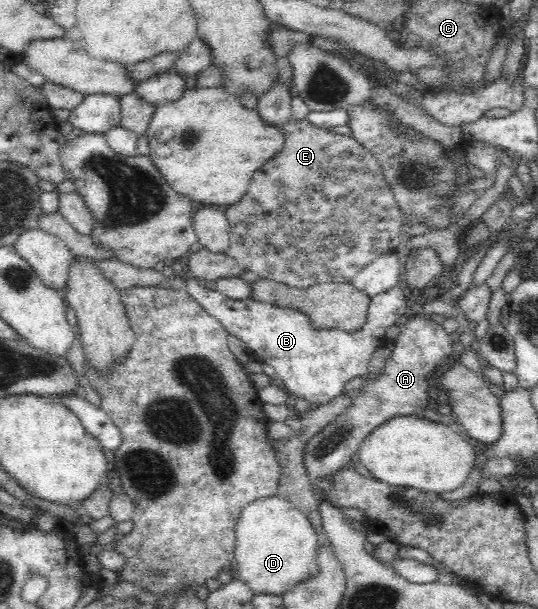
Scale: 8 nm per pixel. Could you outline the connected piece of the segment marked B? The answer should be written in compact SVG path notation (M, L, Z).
M397 250L387 252L383 256L379 256L373 262L369 262L363 266L355 276L350 280L350 283L357 289L362 290L369 298L371 303L368 306L368 315L365 322L353 332L343 332L342 330L315 330L310 325L310 320L301 314L298 310L292 308L279 308L272 304L264 302L253 302L251 299L235 299L225 298L223 294L215 289L207 289L201 287L198 279L191 278L188 274L185 277L188 279L188 285L184 286L186 291L213 317L215 317L222 327L228 332L236 336L246 346L252 359L259 362L267 363L276 370L278 377L283 386L287 388L287 394L293 394L295 398L302 398L309 403L310 408L319 407L333 400L333 398L343 393L345 384L356 376L366 376L371 374L369 371L369 362L371 356L377 348L386 347L389 342L385 337L385 332L396 320L405 313L407 301L405 295L399 287L399 275L402 274L401 268L405 264L401 263Z

